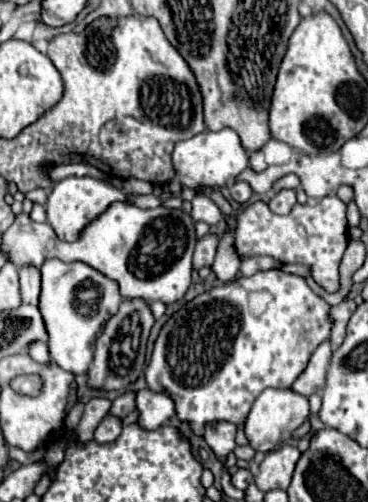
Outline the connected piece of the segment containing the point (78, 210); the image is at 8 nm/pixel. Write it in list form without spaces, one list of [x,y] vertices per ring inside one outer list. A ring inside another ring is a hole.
[[[69,176],[61,182],[57,182],[49,194],[49,200],[45,204],[47,210],[47,222],[51,224],[51,228],[55,230],[55,234],[65,240],[65,242],[73,242],[77,240],[77,236],[81,236],[81,232],[85,230],[85,224],[89,224],[89,220],[97,220],[97,216],[101,216],[101,212],[105,212],[105,208],[109,208],[109,204],[113,202],[129,202],[127,194],[111,184],[105,184],[101,180],[83,176]]]

